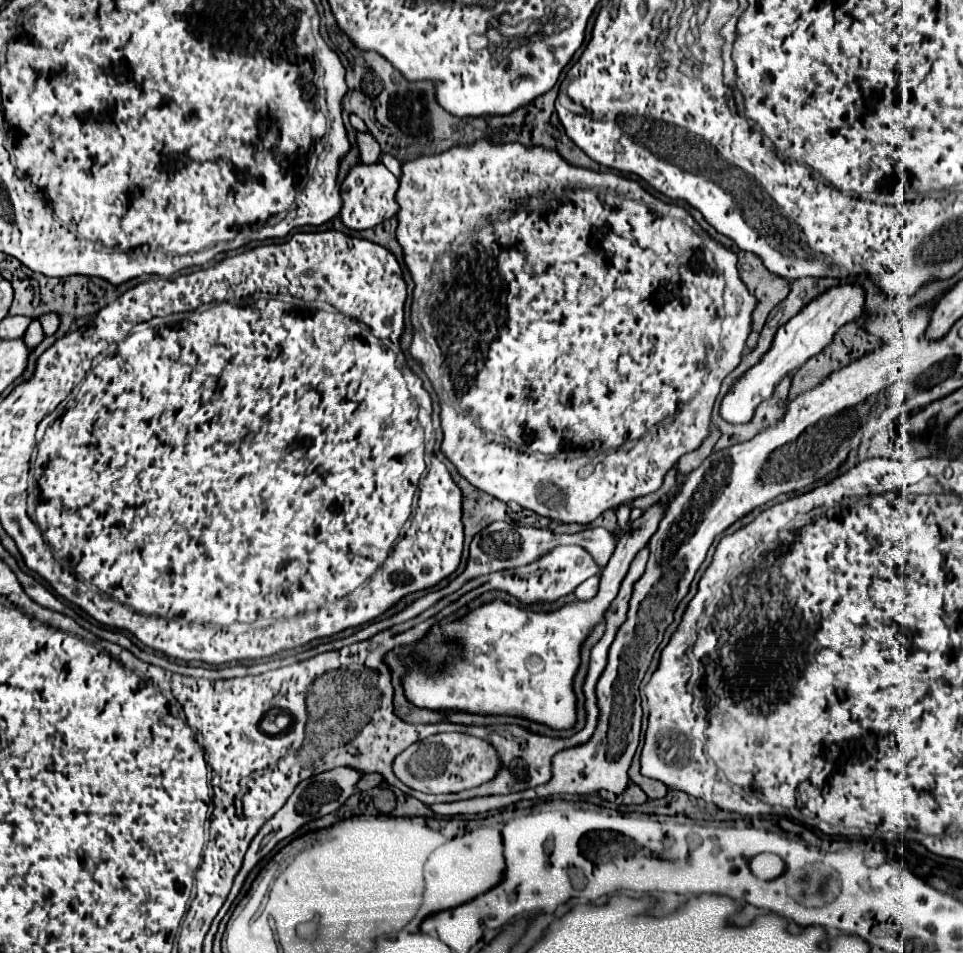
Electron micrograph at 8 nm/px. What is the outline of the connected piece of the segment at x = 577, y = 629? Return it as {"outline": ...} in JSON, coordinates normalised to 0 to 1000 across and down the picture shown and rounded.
{"outline":[[[683,526],[675,534],[671,534],[667,542],[654,549],[654,557],[650,557],[650,561],[642,566],[642,572],[638,576],[633,591],[624,599],[623,620],[617,629],[592,633],[575,643],[557,643],[557,641],[540,639],[521,631],[511,631],[492,639],[482,650],[463,656],[461,666],[465,671],[476,671],[482,677],[482,685],[474,687],[459,706],[444,708],[444,706],[428,704],[426,708],[422,708],[420,725],[424,736],[430,738],[432,742],[442,742],[442,744],[486,746],[486,748],[505,748],[505,750],[513,750],[513,748],[538,750],[538,752],[565,759],[573,765],[592,765],[598,757],[598,731],[594,725],[594,712],[602,696],[602,675],[611,668],[613,660],[625,652],[625,643],[631,639],[633,631],[640,626],[644,610],[648,608],[654,589],[660,584],[663,576],[673,572],[675,563],[683,555],[683,549],[687,547],[687,540],[692,538],[692,532],[694,528]]]}

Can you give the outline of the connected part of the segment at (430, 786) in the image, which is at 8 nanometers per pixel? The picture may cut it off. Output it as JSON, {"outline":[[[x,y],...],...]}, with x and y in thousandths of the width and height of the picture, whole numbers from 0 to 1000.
{"outline":[[[455,769],[442,773],[409,799],[409,811],[424,824],[440,832],[476,832],[509,820],[519,805],[515,788],[509,780],[482,769]]]}

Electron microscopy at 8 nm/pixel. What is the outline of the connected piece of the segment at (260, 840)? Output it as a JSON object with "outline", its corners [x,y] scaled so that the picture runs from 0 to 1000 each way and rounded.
{"outline":[[[349,805],[349,807],[343,807],[343,809],[334,809],[330,813],[324,813],[322,817],[316,817],[314,822],[307,824],[305,832],[299,836],[299,841],[295,843],[295,847],[274,864],[274,868],[268,872],[268,876],[262,880],[258,893],[255,893],[255,899],[253,899],[253,906],[251,906],[251,912],[247,914],[245,922],[243,922],[243,931],[241,931],[241,939],[239,941],[245,941],[255,918],[262,914],[262,910],[272,901],[276,899],[293,880],[297,880],[299,876],[303,876],[305,872],[309,872],[316,864],[328,859],[330,855],[341,855],[349,849],[355,847],[355,843],[368,832],[370,828],[370,822],[374,820],[376,811],[374,809],[368,809],[366,805]]]}

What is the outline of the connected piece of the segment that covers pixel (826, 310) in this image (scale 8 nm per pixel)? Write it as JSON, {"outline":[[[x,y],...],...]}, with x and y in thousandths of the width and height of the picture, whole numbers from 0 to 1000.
{"outline":[[[891,297],[862,301],[860,305],[843,314],[829,331],[825,331],[825,335],[808,343],[800,366],[789,375],[789,379],[783,385],[779,385],[760,402],[758,410],[752,414],[748,423],[748,438],[758,444],[777,444],[783,438],[785,427],[802,417],[814,393],[831,387],[843,373],[849,373],[856,364],[860,364],[860,360],[864,360],[868,347],[874,341],[895,333],[897,316],[899,316],[899,303]]]}

